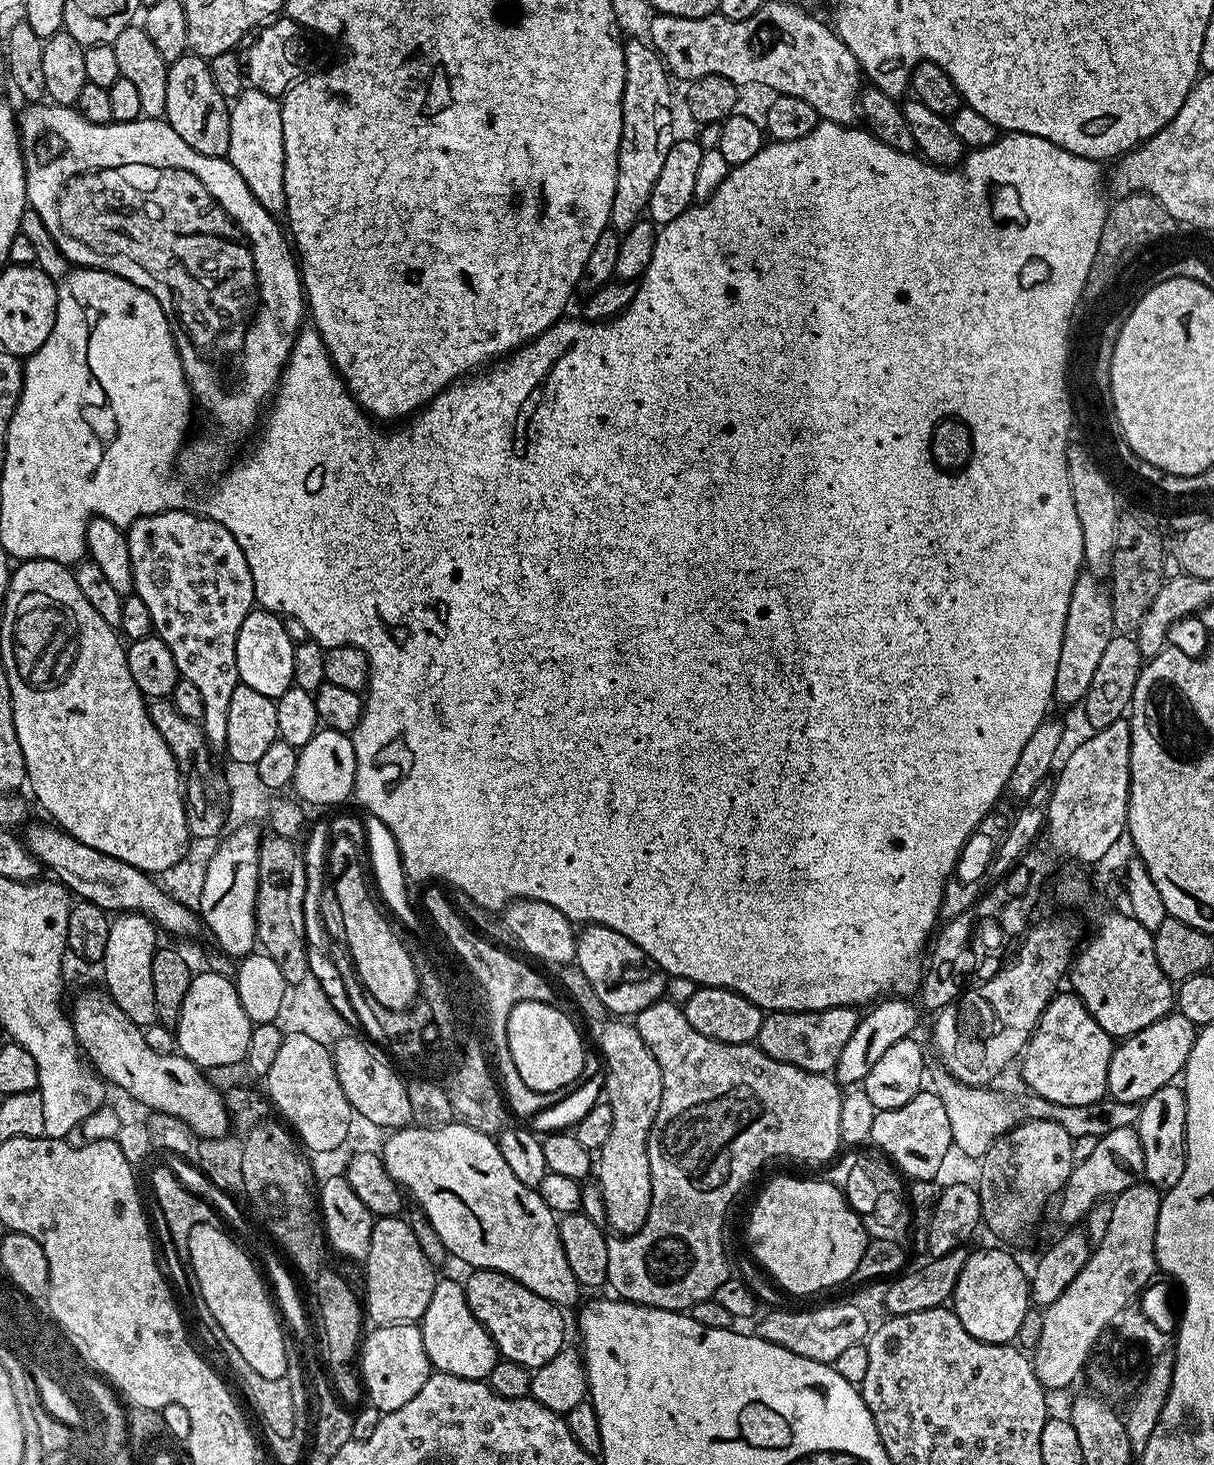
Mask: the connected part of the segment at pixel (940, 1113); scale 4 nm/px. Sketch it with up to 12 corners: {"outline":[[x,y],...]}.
{"outline":[[942,1098],[877,1111],[870,1140],[909,1181],[954,1148]]}

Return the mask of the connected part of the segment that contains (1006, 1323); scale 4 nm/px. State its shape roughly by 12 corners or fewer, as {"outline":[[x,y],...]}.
{"outline":[[1000,1248],[969,1251],[950,1307],[966,1334],[1012,1344],[1029,1277]]}

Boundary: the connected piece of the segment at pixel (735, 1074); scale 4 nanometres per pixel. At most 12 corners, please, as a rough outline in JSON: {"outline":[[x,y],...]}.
{"outline":[[636,1013],[662,1070],[652,1205],[607,1287],[684,1312],[730,1278],[767,1160],[842,1148],[842,1088]]}

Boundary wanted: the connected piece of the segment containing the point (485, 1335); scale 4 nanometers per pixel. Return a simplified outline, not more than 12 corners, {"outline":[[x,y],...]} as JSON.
{"outline":[[437,1279],[418,1325],[435,1371],[487,1381],[496,1344],[461,1281]]}

